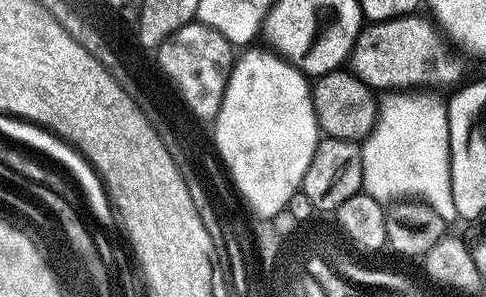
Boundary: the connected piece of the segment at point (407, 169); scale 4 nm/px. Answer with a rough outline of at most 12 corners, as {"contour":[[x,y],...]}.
{"contour":[[391,92],[363,190],[456,221],[447,102]]}

